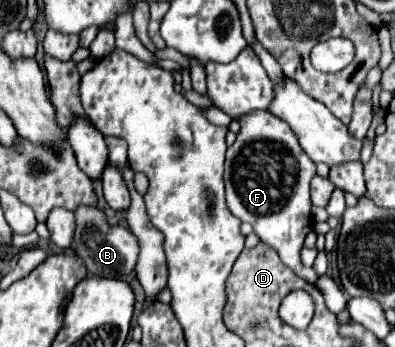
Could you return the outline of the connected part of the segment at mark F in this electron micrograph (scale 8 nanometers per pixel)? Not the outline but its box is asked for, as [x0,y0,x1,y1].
[225,112,319,282]

